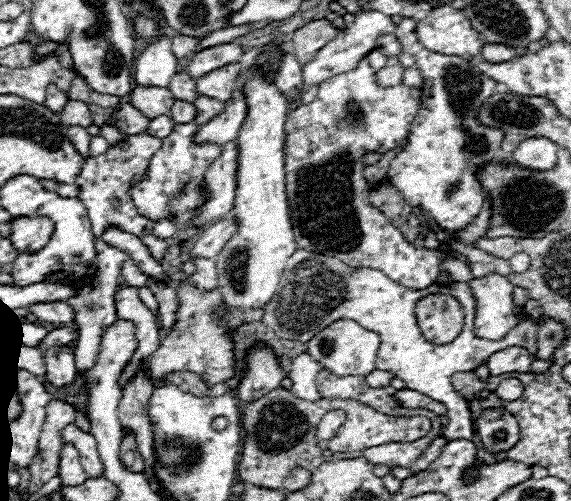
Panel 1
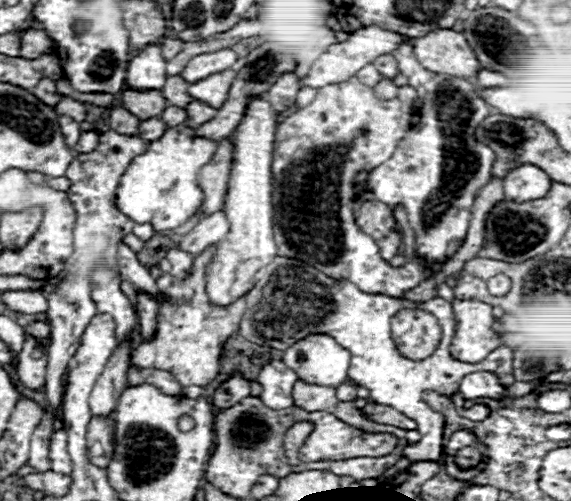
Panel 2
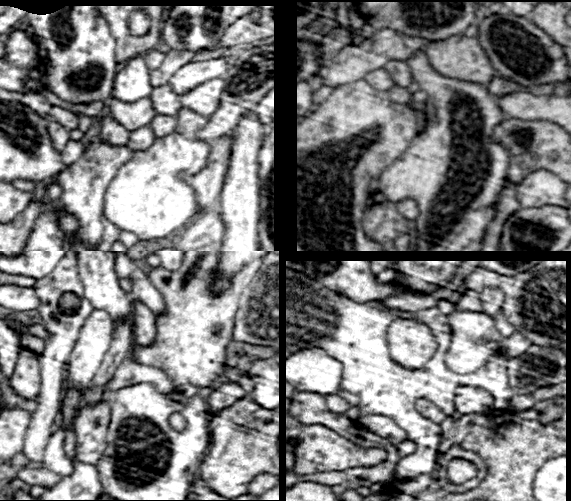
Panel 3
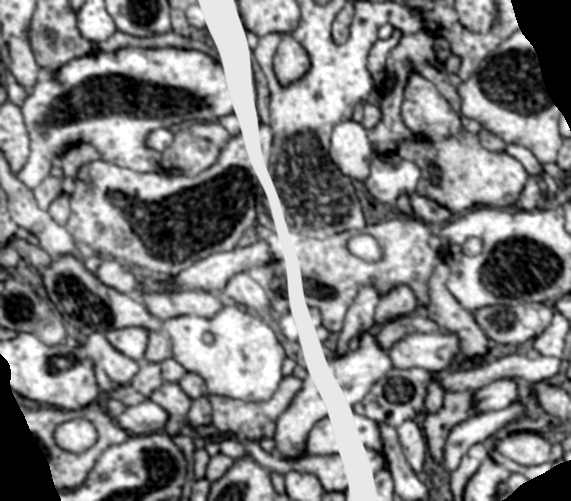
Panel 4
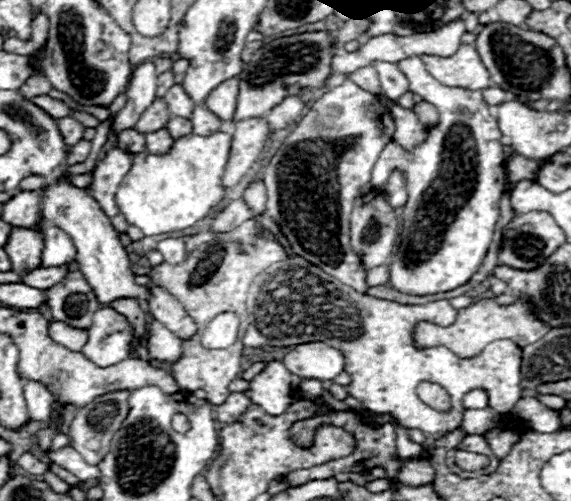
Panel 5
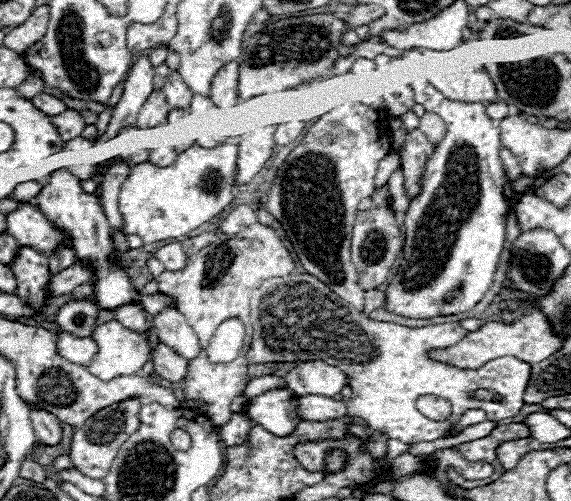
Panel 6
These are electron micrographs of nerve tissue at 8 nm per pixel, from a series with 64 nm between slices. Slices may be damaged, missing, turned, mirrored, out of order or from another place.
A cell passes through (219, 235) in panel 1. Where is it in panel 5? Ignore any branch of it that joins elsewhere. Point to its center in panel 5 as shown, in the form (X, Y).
(236, 212)

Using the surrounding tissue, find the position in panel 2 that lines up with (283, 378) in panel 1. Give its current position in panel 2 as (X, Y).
(255, 384)

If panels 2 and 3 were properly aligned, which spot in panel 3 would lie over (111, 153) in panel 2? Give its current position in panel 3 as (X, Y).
(99, 159)

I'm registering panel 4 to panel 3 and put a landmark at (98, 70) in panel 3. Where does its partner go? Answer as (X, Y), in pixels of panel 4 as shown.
(140, 455)

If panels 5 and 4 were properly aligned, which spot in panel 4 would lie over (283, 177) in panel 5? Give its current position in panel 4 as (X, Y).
(184, 251)

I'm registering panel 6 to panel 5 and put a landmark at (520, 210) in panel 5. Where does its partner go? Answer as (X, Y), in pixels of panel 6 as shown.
(522, 223)

